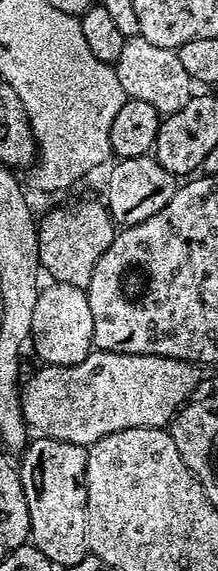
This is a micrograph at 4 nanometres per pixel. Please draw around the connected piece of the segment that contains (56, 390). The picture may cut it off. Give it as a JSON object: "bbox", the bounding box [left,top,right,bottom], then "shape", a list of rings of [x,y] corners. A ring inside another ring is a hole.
{"bbox":[21,350,198,446],"shape":[[[93,350],[78,364],[38,369],[21,390],[25,423],[41,436],[86,446],[119,430],[165,428],[194,399],[197,388],[198,369],[188,360],[151,354]]]}

